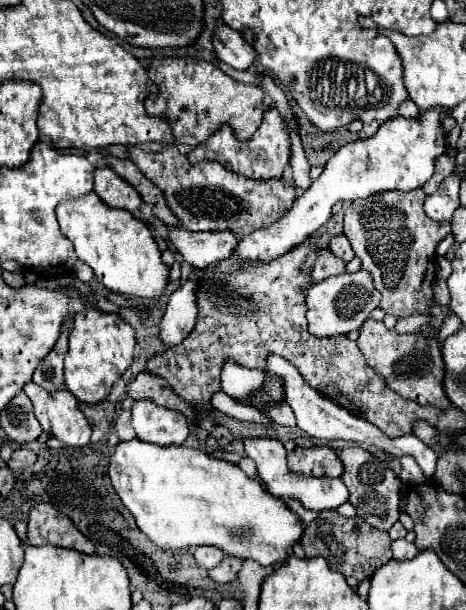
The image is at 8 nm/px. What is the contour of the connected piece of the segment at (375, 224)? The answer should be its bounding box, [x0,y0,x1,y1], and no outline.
[344,189,450,329]

